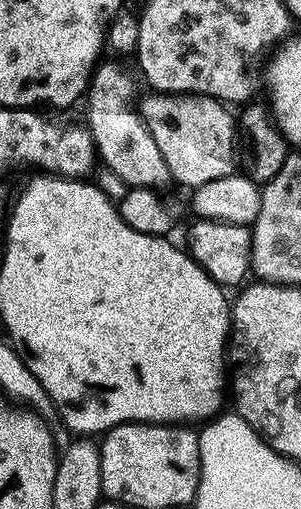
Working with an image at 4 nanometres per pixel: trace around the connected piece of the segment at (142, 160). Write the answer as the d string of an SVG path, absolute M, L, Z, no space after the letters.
M99 63L91 73L90 84L84 98L86 126L94 140L99 159L128 188L162 188L171 185L170 171L155 138L141 118L141 113L132 110L134 82L130 75L114 64Z

